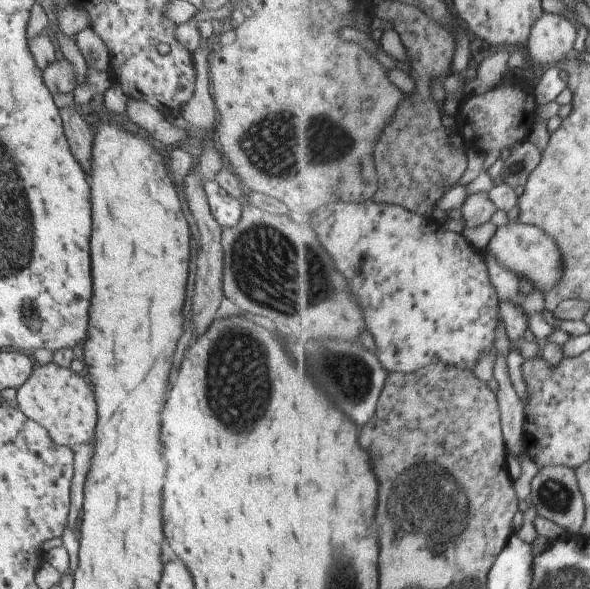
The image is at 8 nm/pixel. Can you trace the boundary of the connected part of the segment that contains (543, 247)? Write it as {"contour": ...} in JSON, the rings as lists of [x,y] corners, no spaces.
{"contour":[[[518,220],[511,221],[508,225],[498,229],[489,249],[502,265],[518,275],[520,281],[530,279],[540,292],[545,293],[554,289],[564,279],[564,259],[562,259],[561,246],[552,235],[540,227],[526,225]]]}

